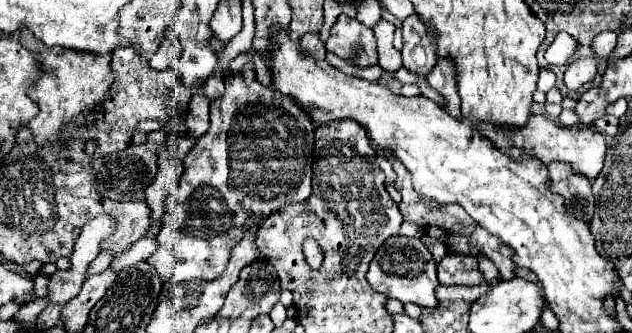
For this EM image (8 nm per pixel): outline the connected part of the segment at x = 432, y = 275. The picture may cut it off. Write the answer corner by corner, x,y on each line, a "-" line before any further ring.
394,235
392,239
386,239
380,251
376,251
366,279
376,293
398,299
402,303
416,303
420,307
436,307
436,297
434,297
434,289
438,287
436,261
430,249
420,239
404,237
404,235

